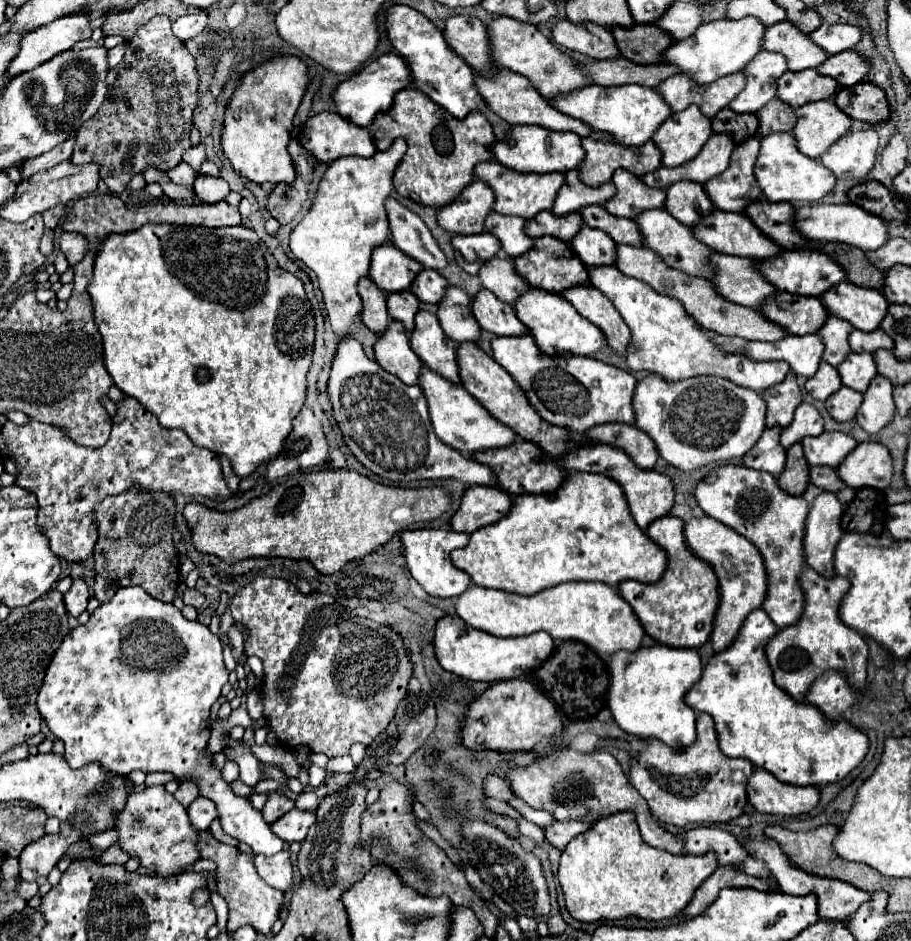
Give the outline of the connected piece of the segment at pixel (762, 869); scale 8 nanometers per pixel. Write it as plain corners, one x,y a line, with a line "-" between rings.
700,826
692,828
682,834
686,838
686,850
688,854
708,854
714,852
718,866
730,866
730,868
740,868
744,874
762,878
770,884
772,890
782,892
778,882
774,880
772,872
768,872
766,864
754,856
750,856
740,842
734,838
734,834
718,828
718,826

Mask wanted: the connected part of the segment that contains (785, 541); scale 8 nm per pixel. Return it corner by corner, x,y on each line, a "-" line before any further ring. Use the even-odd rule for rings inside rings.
722,464
714,468
704,480
698,482
694,496
704,514
720,520
722,524
748,538
764,556
768,592
762,608
770,620
778,628
786,628
792,622
798,622
802,614
802,590
798,584
798,574
804,568
802,538
808,514
806,500
802,496
790,496
784,492
776,484
776,478
772,478
768,472
736,464

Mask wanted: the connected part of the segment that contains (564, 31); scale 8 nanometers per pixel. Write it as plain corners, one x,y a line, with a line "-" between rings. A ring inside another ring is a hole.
564,18
554,24
552,38
556,44
576,50
586,58
606,60
618,56
618,48
610,30
600,28
598,24
572,24

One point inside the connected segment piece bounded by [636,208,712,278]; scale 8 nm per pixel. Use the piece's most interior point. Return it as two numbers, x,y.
673,242

